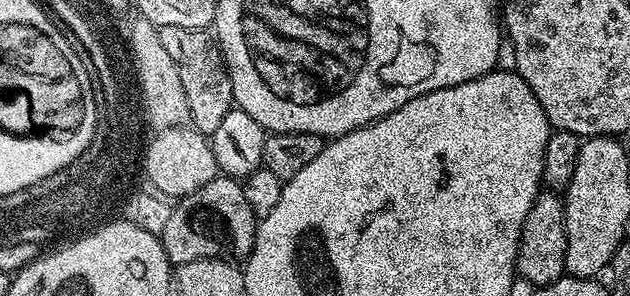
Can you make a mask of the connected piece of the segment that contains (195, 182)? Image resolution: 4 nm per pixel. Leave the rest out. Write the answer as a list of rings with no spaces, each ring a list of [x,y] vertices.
[[[184,127],[182,129],[161,129],[154,134],[155,138],[148,140],[145,145],[143,154],[143,165],[146,173],[146,180],[149,182],[150,188],[156,194],[160,194],[165,198],[178,199],[180,197],[188,197],[193,195],[193,191],[197,191],[201,187],[205,187],[205,183],[209,183],[219,173],[219,164],[211,150],[210,140],[204,134],[200,133],[194,127]]]

